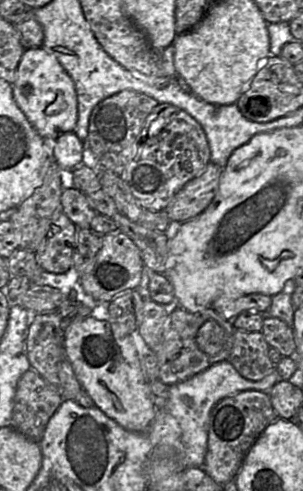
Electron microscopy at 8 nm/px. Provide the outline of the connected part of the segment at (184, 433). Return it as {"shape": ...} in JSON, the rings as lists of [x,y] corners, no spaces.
{"shape":[[[229,360],[213,364],[193,377],[173,384],[169,389],[169,398],[164,408],[156,413],[152,422],[150,440],[152,445],[175,446],[179,454],[179,464],[183,468],[202,467],[207,452],[209,422],[211,411],[222,399],[245,390],[264,391],[269,394],[272,386],[281,381],[273,364],[273,371],[260,381],[244,378]]]}

